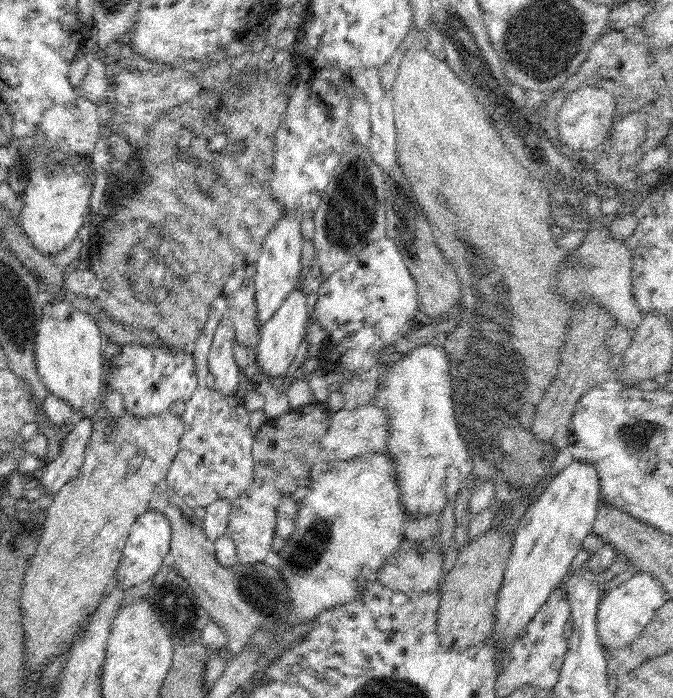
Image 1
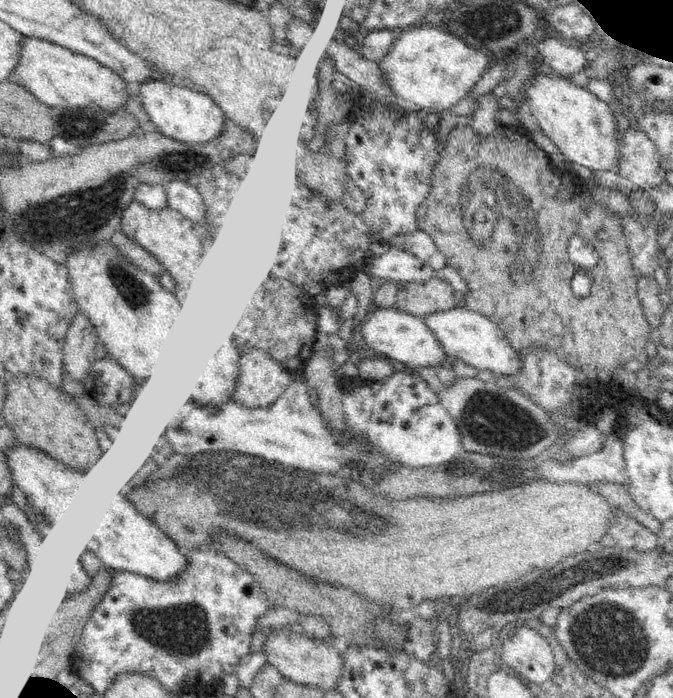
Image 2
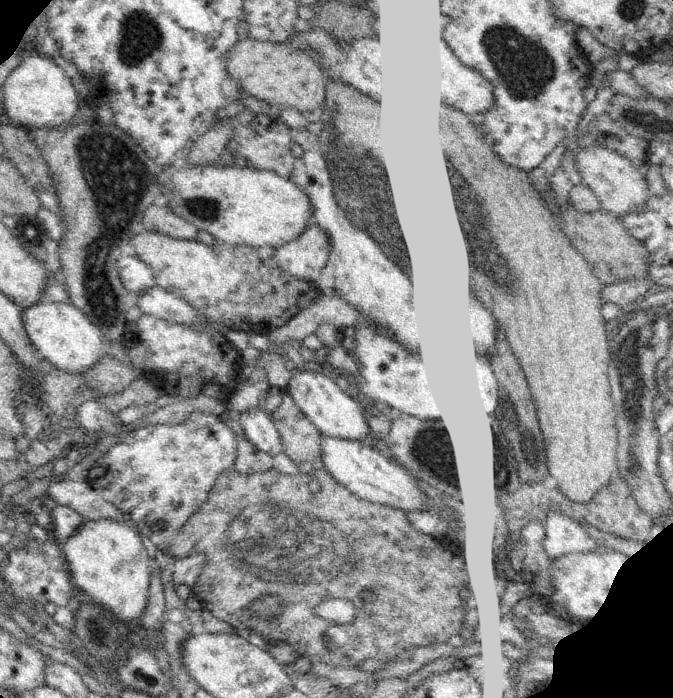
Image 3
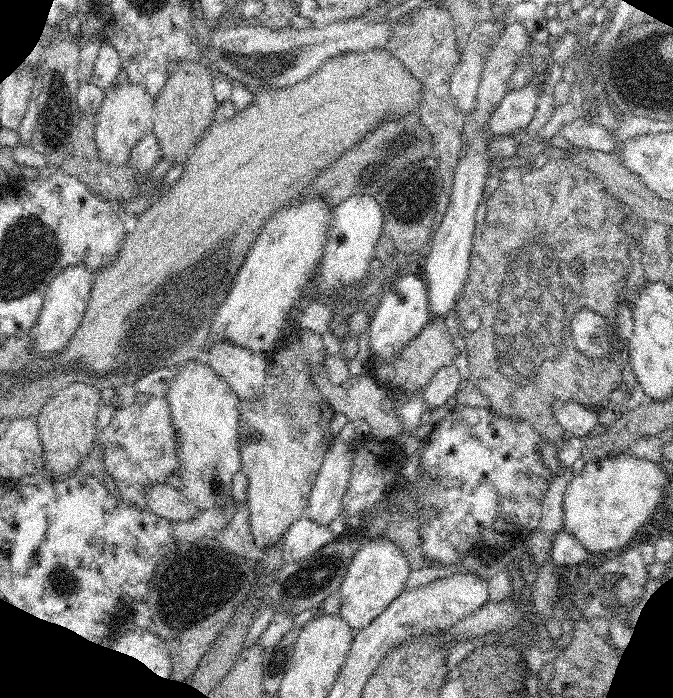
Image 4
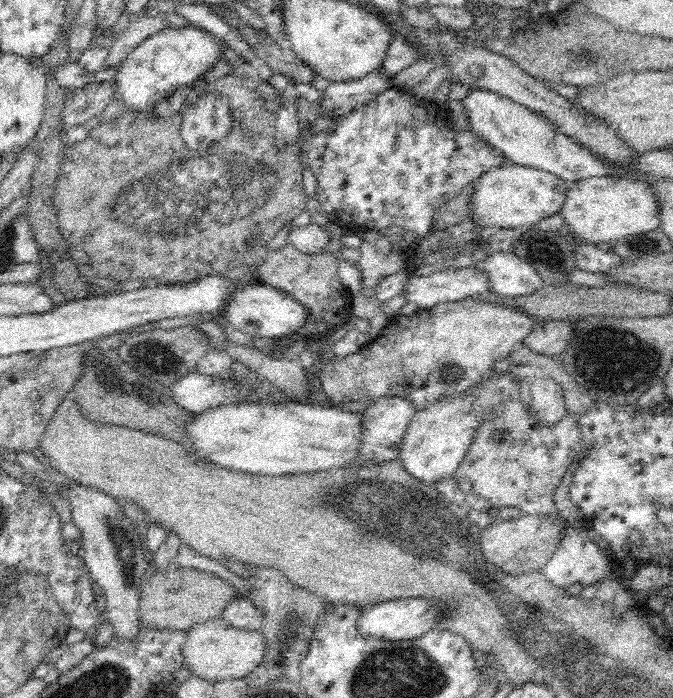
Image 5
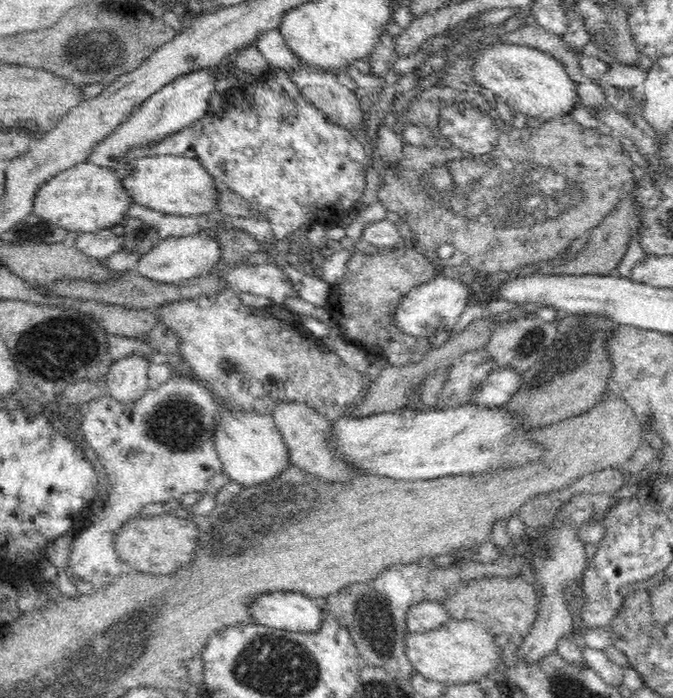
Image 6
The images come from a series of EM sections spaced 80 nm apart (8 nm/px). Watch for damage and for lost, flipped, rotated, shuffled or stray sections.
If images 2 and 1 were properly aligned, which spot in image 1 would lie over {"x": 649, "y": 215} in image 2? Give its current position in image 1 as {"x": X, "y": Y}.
{"x": 121, "y": 92}

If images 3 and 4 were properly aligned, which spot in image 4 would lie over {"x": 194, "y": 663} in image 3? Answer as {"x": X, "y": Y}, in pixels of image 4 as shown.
{"x": 669, "y": 397}

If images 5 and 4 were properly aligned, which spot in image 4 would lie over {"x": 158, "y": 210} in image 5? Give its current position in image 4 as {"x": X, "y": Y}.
{"x": 534, "y": 253}

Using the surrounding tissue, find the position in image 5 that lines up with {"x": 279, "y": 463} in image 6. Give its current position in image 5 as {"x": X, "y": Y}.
{"x": 398, "y": 462}

